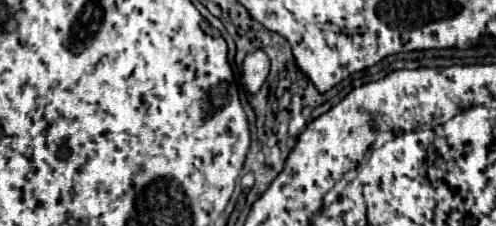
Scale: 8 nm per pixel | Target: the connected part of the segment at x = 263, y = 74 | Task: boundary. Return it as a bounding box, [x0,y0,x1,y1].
[244,49,270,92]

